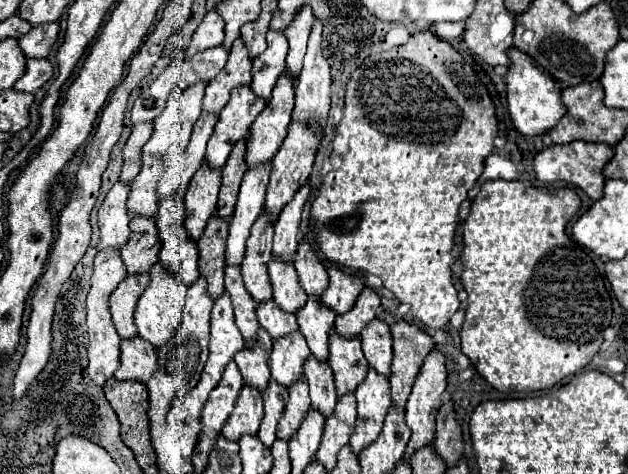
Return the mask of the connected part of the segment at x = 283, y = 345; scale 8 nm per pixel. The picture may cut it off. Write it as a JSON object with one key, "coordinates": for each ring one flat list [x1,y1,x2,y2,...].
{"coordinates":[[300,332,282,336,274,340,274,348,270,354,270,372,272,378,280,384,290,388,304,376,304,362,310,356,310,348]]}

